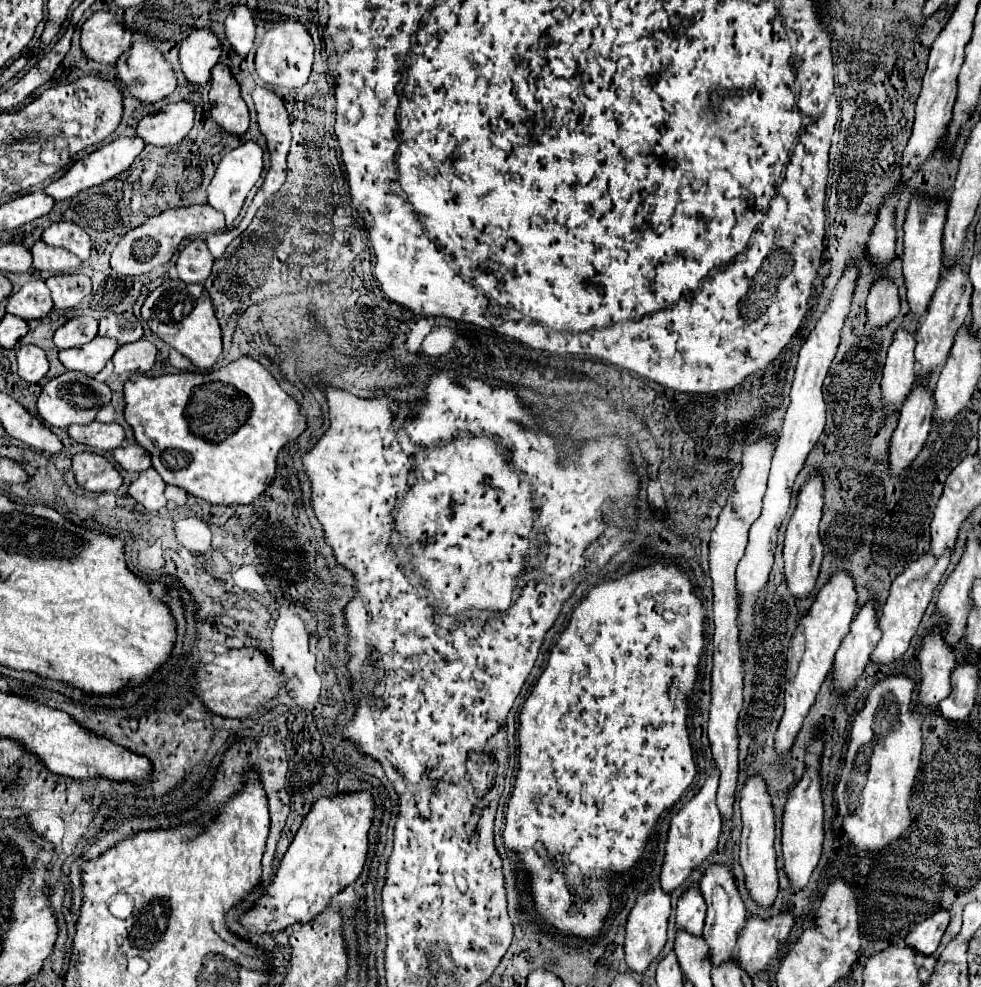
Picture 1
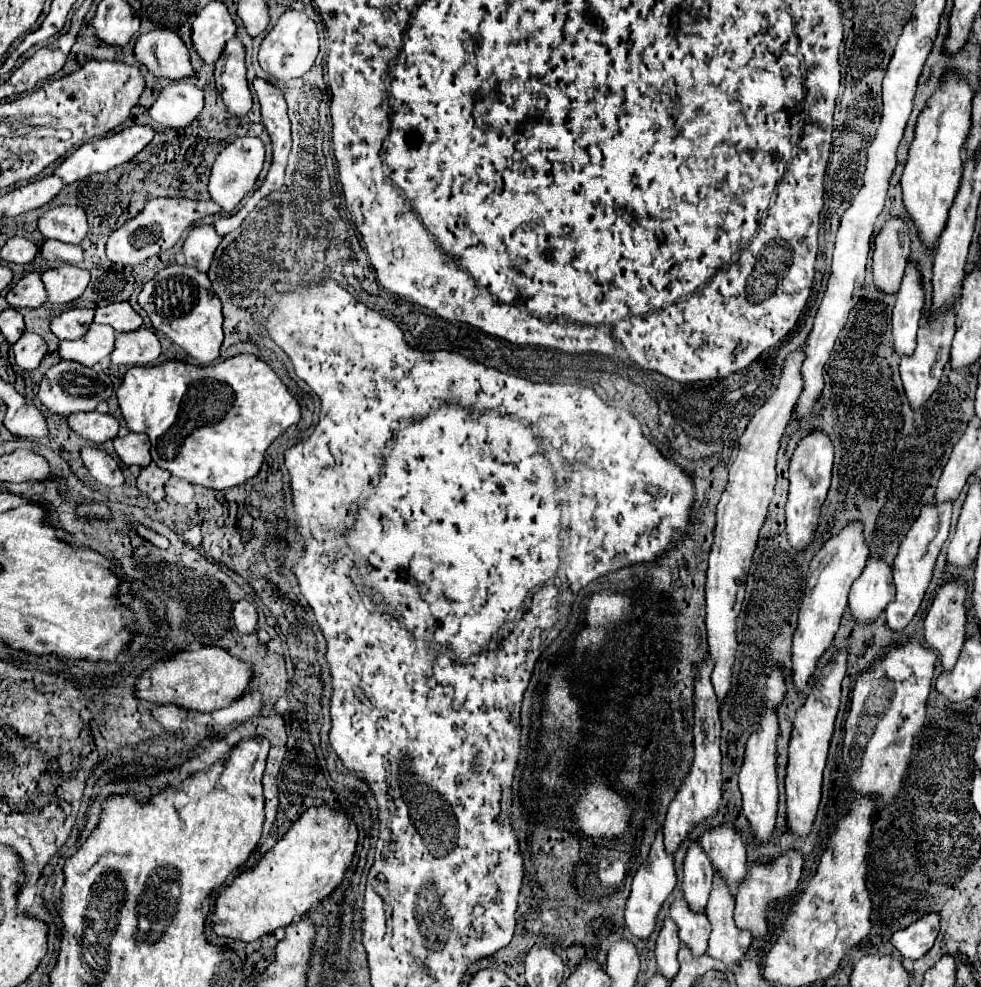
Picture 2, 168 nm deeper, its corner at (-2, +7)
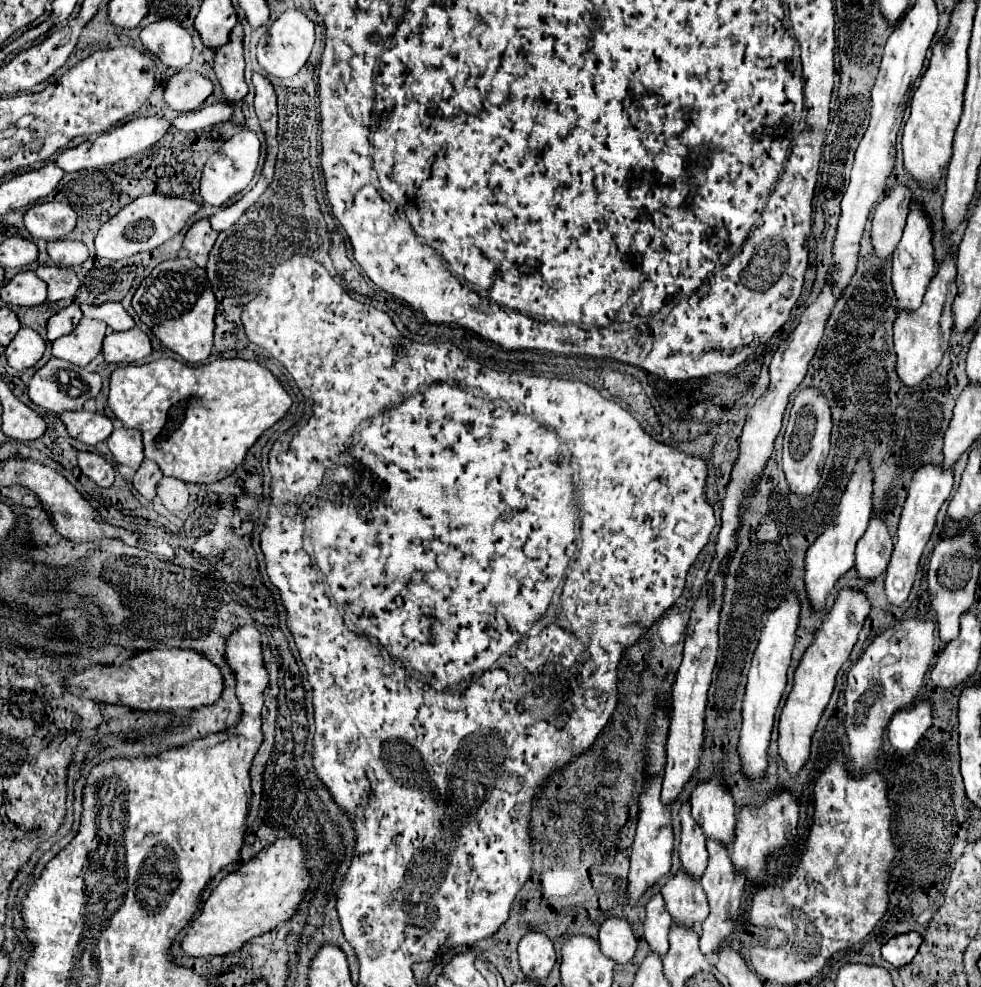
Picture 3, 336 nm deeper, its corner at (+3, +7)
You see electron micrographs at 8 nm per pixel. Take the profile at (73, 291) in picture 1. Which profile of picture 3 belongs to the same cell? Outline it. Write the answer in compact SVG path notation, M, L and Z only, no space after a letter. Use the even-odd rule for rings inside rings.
M44 265L36 269L36 275L48 285L48 301L62 301L72 299L80 287L80 281L76 273L70 267L56 267L56 265Z

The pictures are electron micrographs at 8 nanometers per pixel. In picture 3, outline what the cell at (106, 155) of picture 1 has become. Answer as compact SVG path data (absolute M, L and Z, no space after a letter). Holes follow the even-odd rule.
M158 117L132 119L132 121L128 121L126 125L120 125L120 127L116 127L114 131L100 135L100 137L94 139L92 143L90 143L90 141L84 141L82 145L78 145L78 147L74 147L74 149L66 149L64 153L58 155L56 165L58 165L62 171L66 171L66 173L74 173L74 171L82 171L82 169L98 169L98 167L104 167L104 165L118 163L118 161L122 161L122 159L126 159L126 157L132 157L132 155L136 155L136 153L148 149L148 147L154 145L156 141L160 141L168 127L170 127L170 123L168 123L166 119L158 119Z

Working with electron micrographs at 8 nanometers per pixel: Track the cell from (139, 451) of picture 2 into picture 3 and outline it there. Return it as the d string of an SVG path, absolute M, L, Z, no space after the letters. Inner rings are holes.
M116 429L108 439L106 439L114 461L128 465L132 469L138 469L140 463L144 461L144 451L142 451L142 433L138 429Z

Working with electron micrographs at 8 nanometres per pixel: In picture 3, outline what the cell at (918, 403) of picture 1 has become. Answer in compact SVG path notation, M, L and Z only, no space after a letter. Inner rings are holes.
M946 257L936 273L936 277L930 281L928 291L924 295L924 301L916 313L898 313L898 319L894 321L894 349L898 355L896 361L896 373L900 381L906 387L920 385L942 361L944 353L948 351L948 339L952 331L952 301L956 297L956 265L952 257Z

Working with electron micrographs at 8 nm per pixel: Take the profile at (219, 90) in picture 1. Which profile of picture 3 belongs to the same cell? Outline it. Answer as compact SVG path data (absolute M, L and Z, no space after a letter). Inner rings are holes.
M236 25L230 33L230 41L216 49L214 73L228 103L238 103L246 97L248 87L244 81L244 55L242 55L242 27Z

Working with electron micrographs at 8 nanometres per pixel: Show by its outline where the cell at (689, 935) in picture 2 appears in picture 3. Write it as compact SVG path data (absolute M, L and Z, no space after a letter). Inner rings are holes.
M682 871L662 887L662 897L674 925L684 929L698 929L708 917L708 901L704 897L704 889L700 889L696 881L688 881Z

